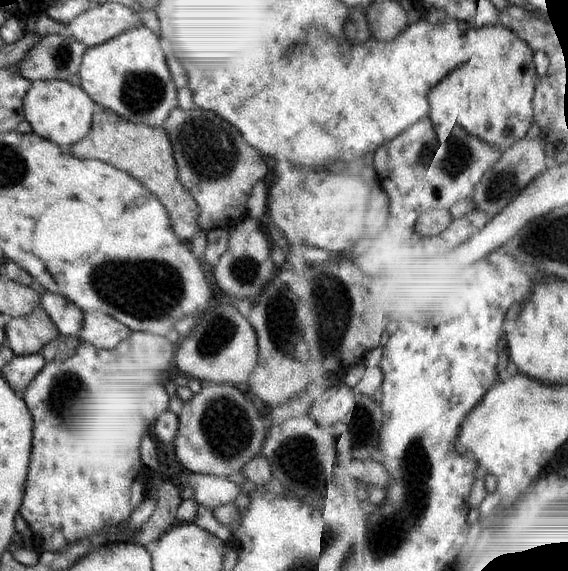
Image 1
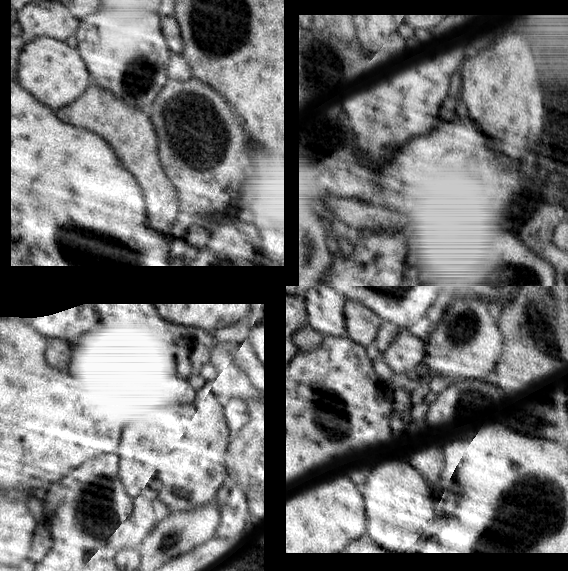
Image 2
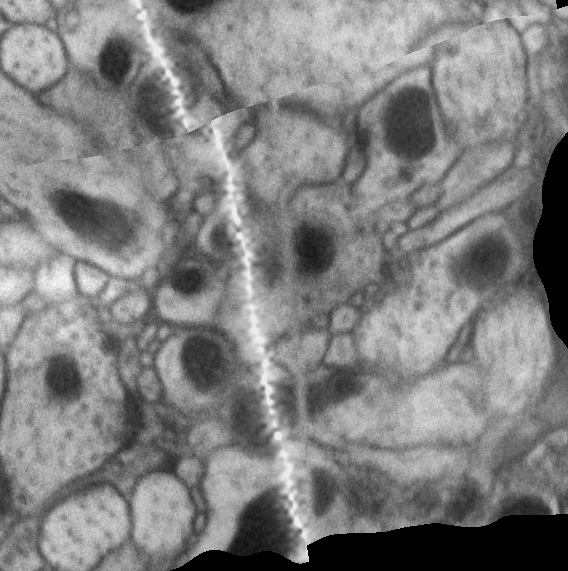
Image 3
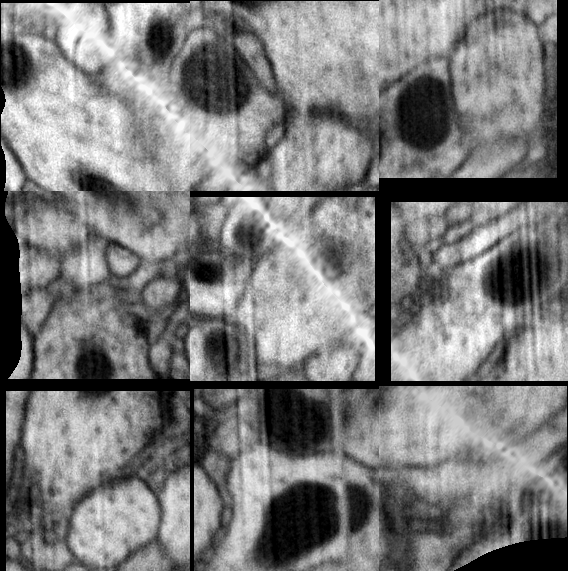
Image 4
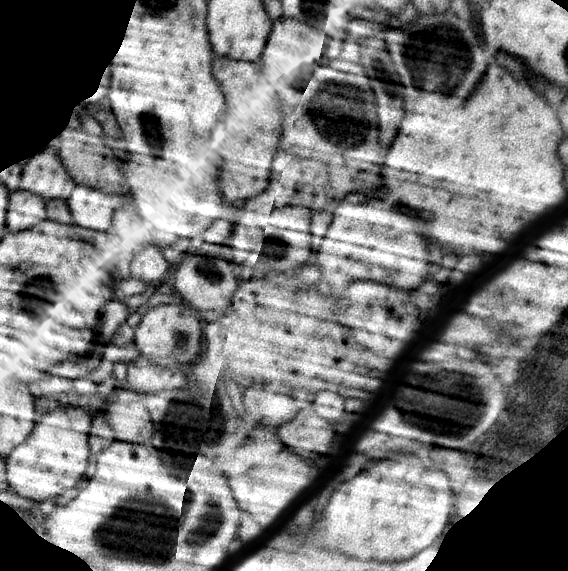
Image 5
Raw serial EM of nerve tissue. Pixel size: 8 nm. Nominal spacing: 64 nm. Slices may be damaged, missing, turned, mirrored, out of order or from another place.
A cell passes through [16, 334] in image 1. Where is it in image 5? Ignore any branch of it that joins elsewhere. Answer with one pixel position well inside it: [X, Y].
[45, 177]

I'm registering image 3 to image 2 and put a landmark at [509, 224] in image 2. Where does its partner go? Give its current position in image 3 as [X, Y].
[514, 452]

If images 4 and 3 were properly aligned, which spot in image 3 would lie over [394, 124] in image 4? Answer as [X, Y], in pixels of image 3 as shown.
[379, 136]

